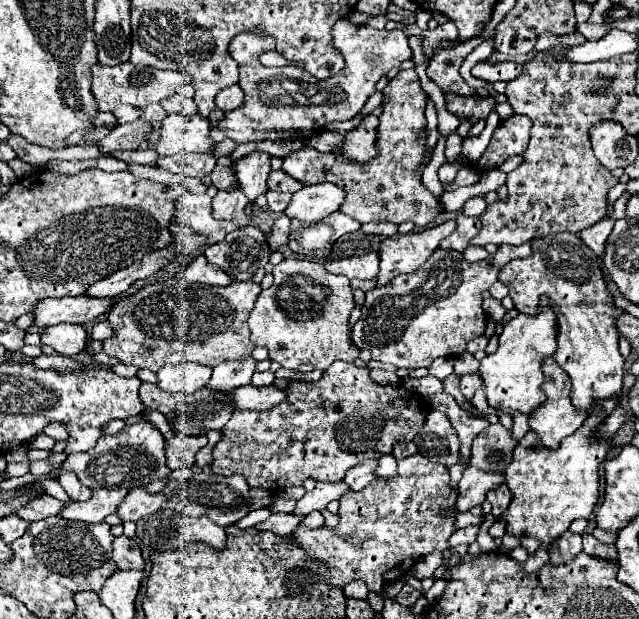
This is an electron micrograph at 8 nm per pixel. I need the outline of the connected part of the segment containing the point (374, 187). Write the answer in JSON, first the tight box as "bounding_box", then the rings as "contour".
{"bounding_box":[282,69,444,227],"contour":[[[414,69],[400,71],[394,79],[388,81],[382,93],[384,111],[378,125],[378,157],[372,157],[366,163],[356,163],[344,159],[338,153],[320,153],[306,145],[286,155],[282,159],[282,169],[302,185],[324,181],[338,185],[346,193],[346,201],[342,203],[340,211],[348,217],[354,217],[358,223],[390,221],[398,225],[412,221],[416,227],[426,227],[444,211],[440,199],[434,197],[422,183],[424,163],[434,151],[428,149],[426,137],[422,137],[422,131],[426,131],[424,113],[416,113],[416,103],[426,103],[426,93],[422,91]]]}

